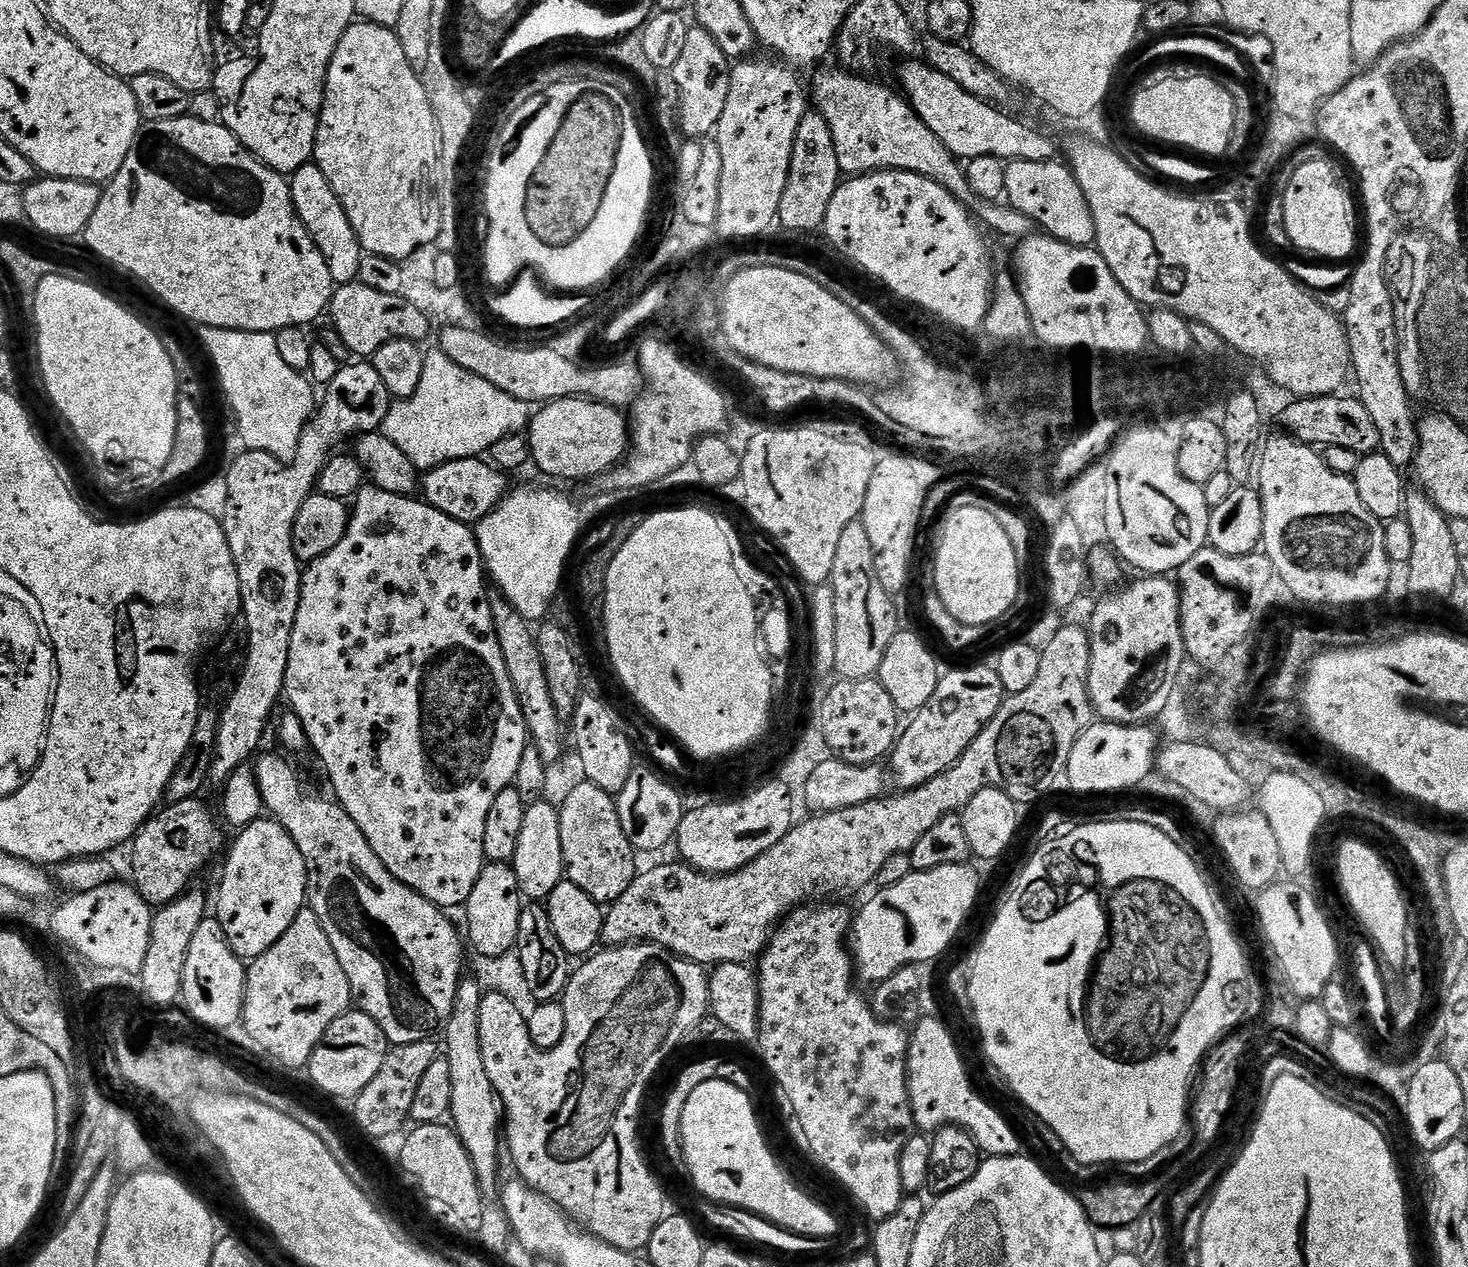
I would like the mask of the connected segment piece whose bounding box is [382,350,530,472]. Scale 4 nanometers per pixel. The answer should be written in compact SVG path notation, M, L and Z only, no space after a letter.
M436 350L436 352L432 353L429 351L425 355L422 378L419 379L418 389L416 389L415 394L412 395L409 400L395 401L389 407L387 417L384 420L382 434L387 437L392 444L398 446L419 471L425 472L432 468L437 468L447 461L477 459L478 457L485 455L484 452L486 450L489 449L491 451L496 446L497 442L504 437L521 433L528 426L529 422L530 410L527 405L521 403L520 400L511 399L510 396L494 388L492 384L486 382L482 377L476 376L472 372L468 372L466 369L458 366L454 361L449 359L443 351Z

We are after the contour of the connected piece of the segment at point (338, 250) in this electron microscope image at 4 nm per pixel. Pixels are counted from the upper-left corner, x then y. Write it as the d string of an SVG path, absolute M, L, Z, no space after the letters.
M309 162L292 173L290 187L296 219L300 221L301 229L312 239L316 251L324 259L324 264L332 275L333 285L343 286L353 283L360 275L362 249L326 178L317 170L315 163Z

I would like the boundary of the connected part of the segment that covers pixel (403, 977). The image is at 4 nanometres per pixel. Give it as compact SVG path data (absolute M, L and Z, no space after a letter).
M263 756L255 761L254 771L264 807L271 819L292 835L292 841L298 846L306 862L307 907L314 910L330 946L334 948L334 954L350 984L355 1007L378 1022L389 1045L429 1039L433 1035L432 1031L435 1028L437 1031L442 1022L450 1018L456 991L466 972L466 944L461 933L459 936L455 926L444 917L447 916L445 909L430 903L422 898L422 894L398 882L382 866L382 862L366 842L366 836L358 830L344 808L331 799L319 800L316 796L307 796L303 786L296 781L295 770L282 757Z

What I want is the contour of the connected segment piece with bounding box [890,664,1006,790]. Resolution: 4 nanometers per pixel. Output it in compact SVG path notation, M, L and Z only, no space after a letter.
M976 664L973 668L960 668L957 672L945 671L930 702L914 713L909 724L907 721L903 725L896 747L890 753L895 787L900 790L917 788L955 766L970 742L974 742L990 718L994 718L998 702L1005 695L995 667Z

